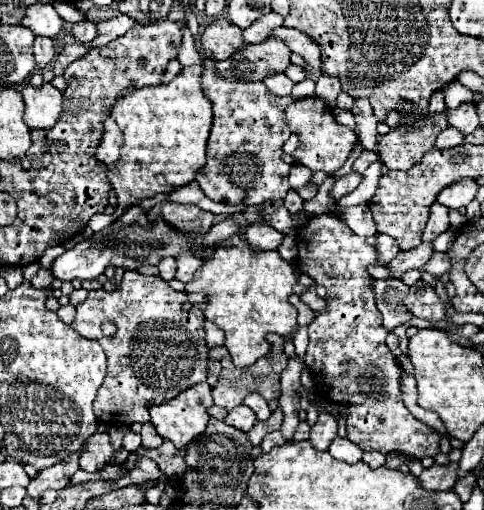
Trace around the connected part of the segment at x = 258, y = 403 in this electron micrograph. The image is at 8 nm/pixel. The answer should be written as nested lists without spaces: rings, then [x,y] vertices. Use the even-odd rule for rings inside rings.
[[[248,395],[246,399],[244,399],[244,403],[256,413],[256,417],[260,419],[260,421],[266,421],[268,417],[270,417],[270,409],[268,409],[268,403],[260,397],[260,395]]]

